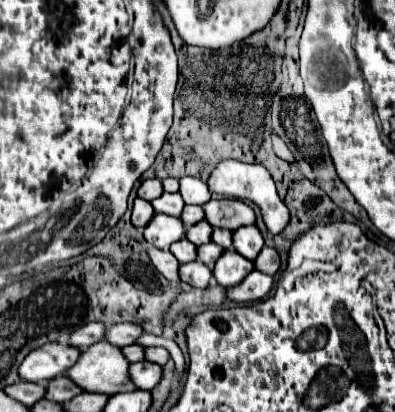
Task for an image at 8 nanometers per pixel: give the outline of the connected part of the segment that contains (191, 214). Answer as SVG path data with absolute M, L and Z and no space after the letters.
M186 205L184 211L182 211L182 215L180 215L180 219L184 221L186 227L192 227L192 225L196 225L198 221L204 219L204 209L202 209L200 205Z

